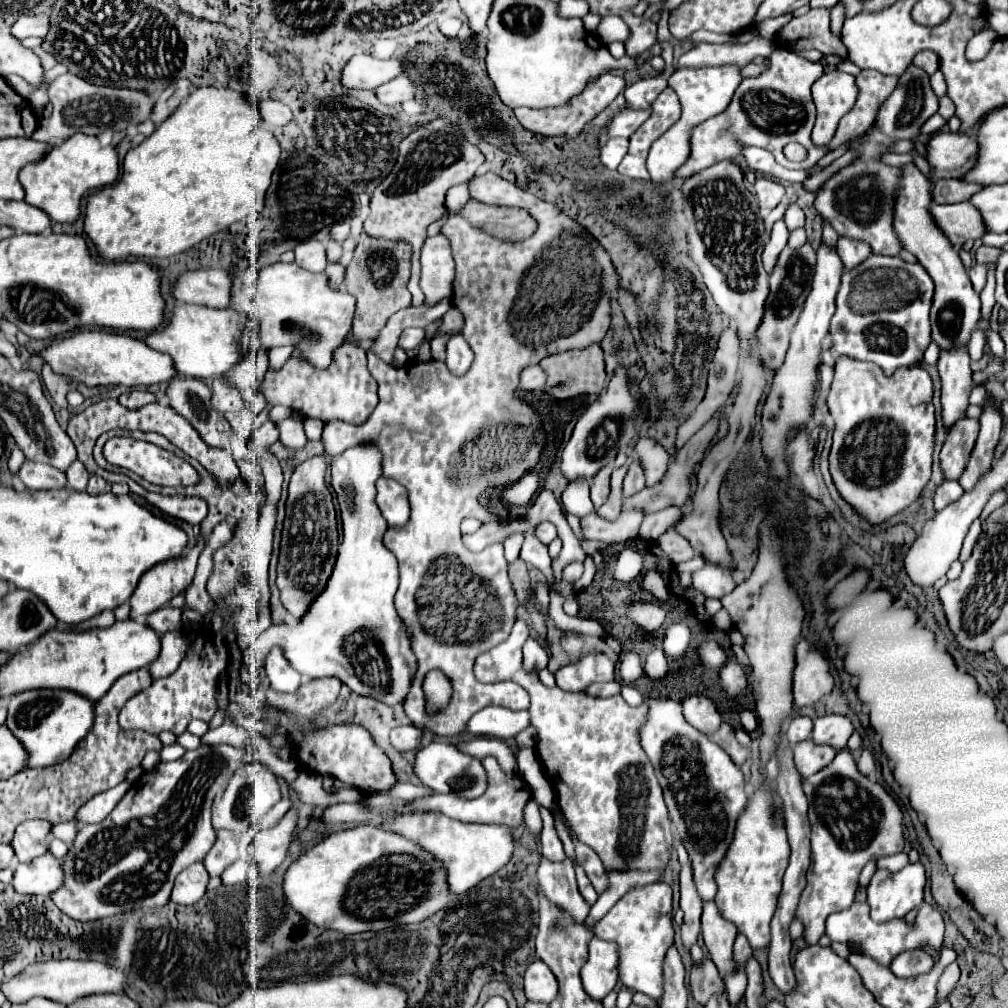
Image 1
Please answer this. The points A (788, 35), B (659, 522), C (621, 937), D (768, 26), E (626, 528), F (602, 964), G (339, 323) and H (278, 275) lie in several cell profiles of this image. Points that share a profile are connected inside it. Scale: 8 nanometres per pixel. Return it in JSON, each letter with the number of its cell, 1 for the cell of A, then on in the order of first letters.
{"A":1,"B":2,"C":3,"D":4,"E":5,"F":6,"G":7,"H":7}

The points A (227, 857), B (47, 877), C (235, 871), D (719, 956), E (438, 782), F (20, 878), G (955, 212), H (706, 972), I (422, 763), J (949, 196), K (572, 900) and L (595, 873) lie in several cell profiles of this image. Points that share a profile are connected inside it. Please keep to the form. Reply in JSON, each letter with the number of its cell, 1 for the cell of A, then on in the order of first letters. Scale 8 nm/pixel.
{"A":1,"B":2,"C":3,"D":4,"E":5,"F":2,"G":6,"H":7,"I":5,"J":8,"K":9,"L":10}

